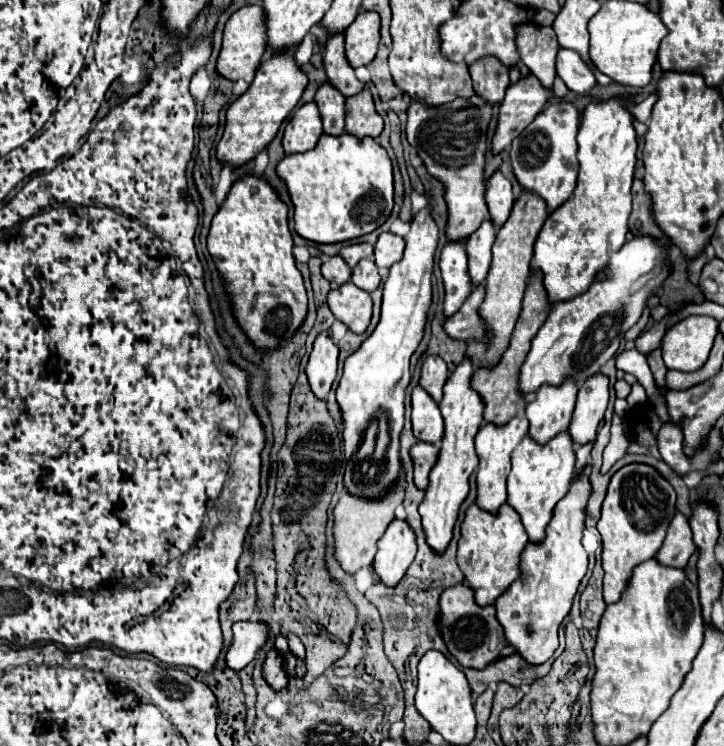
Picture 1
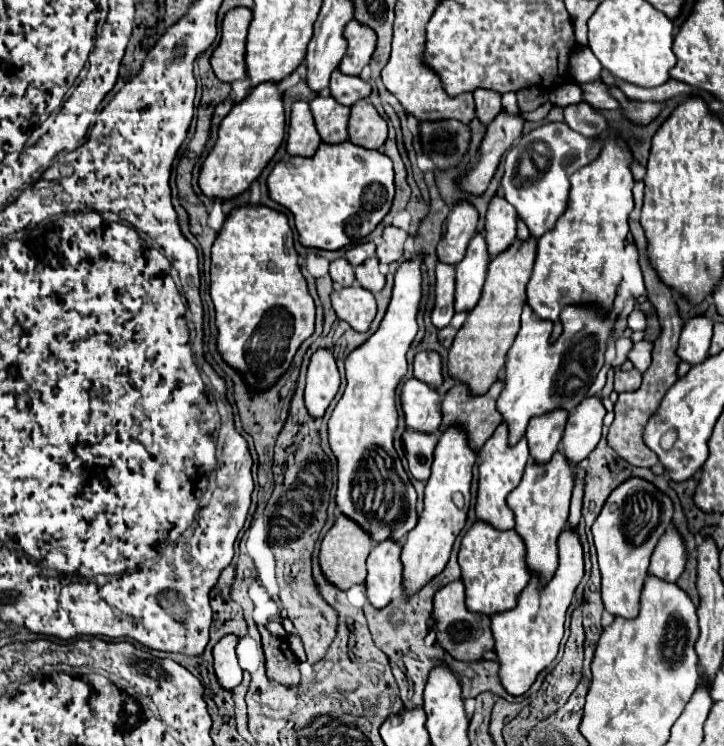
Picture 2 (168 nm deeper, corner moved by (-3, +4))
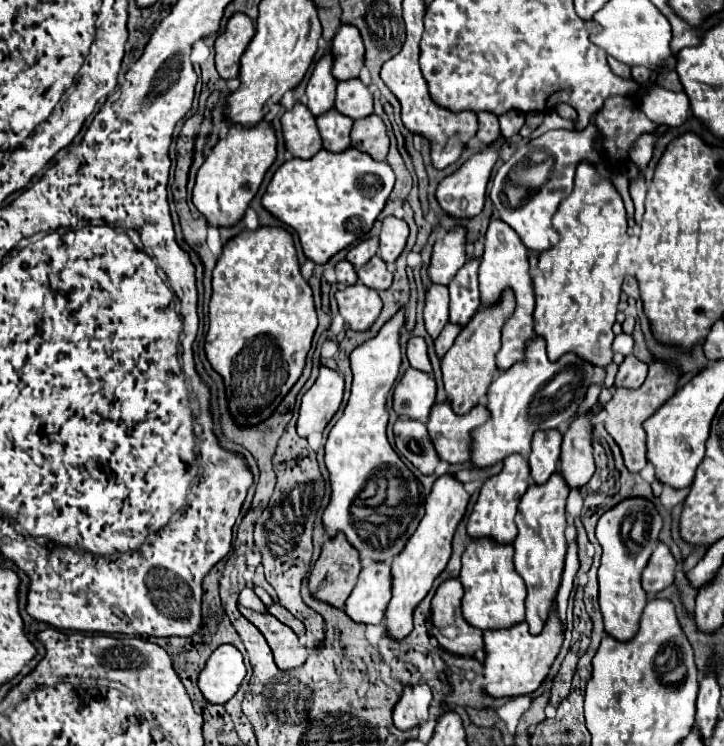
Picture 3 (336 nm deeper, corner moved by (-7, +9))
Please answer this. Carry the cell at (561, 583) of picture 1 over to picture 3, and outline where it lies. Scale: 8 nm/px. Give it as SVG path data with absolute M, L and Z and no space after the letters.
M553 601L545 627L539 635L531 635L527 621L521 621L515 627L507 629L487 629L483 631L483 639L487 653L487 659L483 663L485 667L483 689L493 697L515 697L533 693L547 677L555 657L563 647L563 623L557 613L557 601Z

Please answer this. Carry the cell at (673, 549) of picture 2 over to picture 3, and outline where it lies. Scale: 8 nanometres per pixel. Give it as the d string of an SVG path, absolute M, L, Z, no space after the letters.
M659 543L641 575L643 589L647 593L659 593L661 589L669 587L675 581L675 567L677 561L671 555L671 549L665 543Z

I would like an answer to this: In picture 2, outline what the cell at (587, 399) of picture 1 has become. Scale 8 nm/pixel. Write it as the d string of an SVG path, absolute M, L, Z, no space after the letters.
M599 396L585 398L569 416L561 440L561 452L571 466L583 462L601 440L605 408Z

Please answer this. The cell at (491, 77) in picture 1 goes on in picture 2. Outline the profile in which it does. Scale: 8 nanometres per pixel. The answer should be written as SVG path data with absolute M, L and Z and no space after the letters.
M479 88L475 94L475 114L481 124L489 124L501 112L501 94Z

